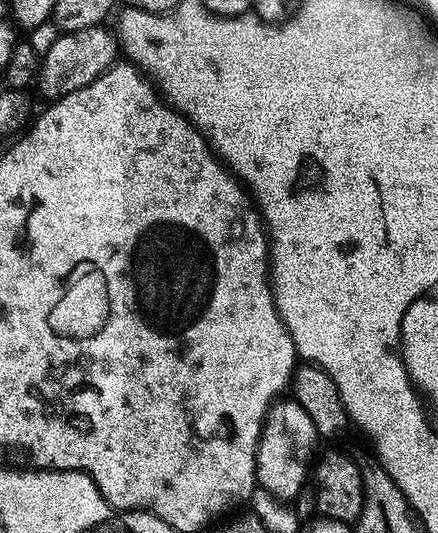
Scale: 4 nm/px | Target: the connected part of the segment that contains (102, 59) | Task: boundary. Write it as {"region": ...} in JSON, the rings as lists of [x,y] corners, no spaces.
{"region":[[[97,26],[86,30],[74,30],[57,35],[57,40],[42,52],[39,61],[38,84],[45,101],[59,100],[74,90],[82,90],[82,86],[90,86],[94,78],[98,78],[118,60],[118,41],[107,27]]]}

